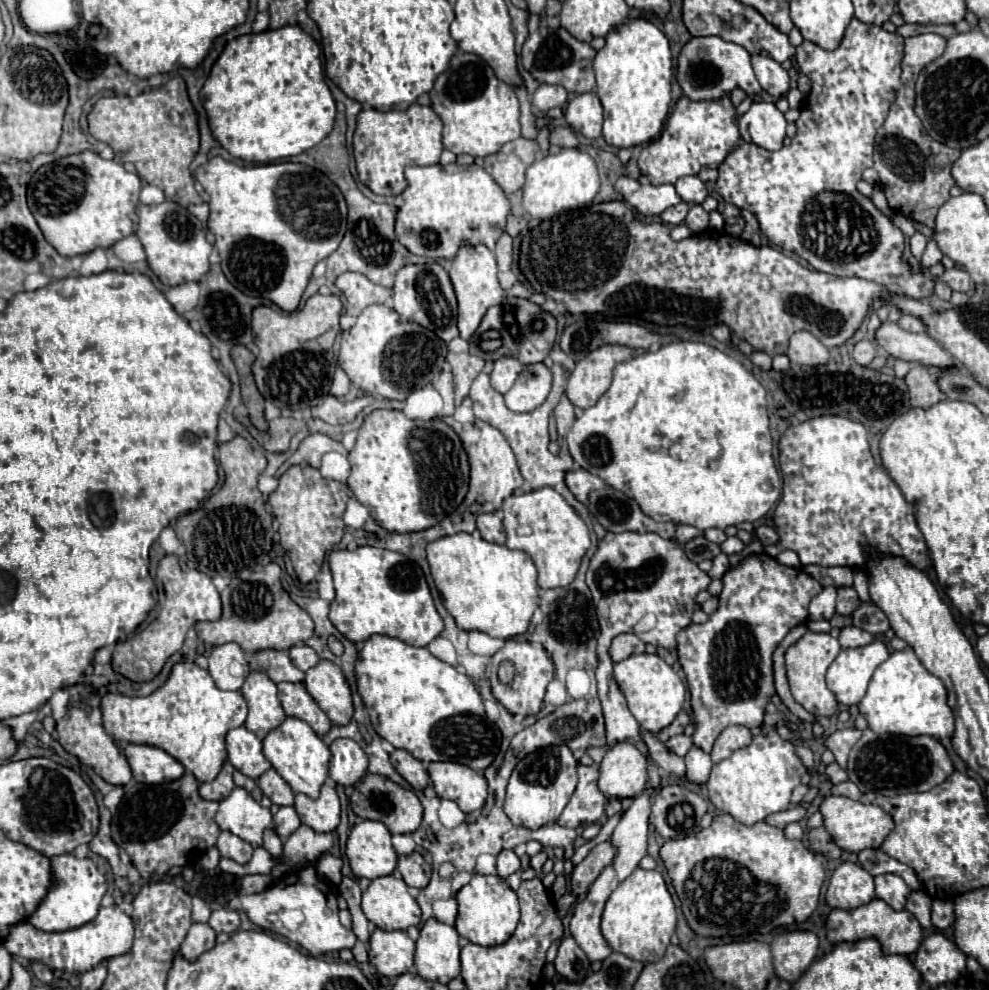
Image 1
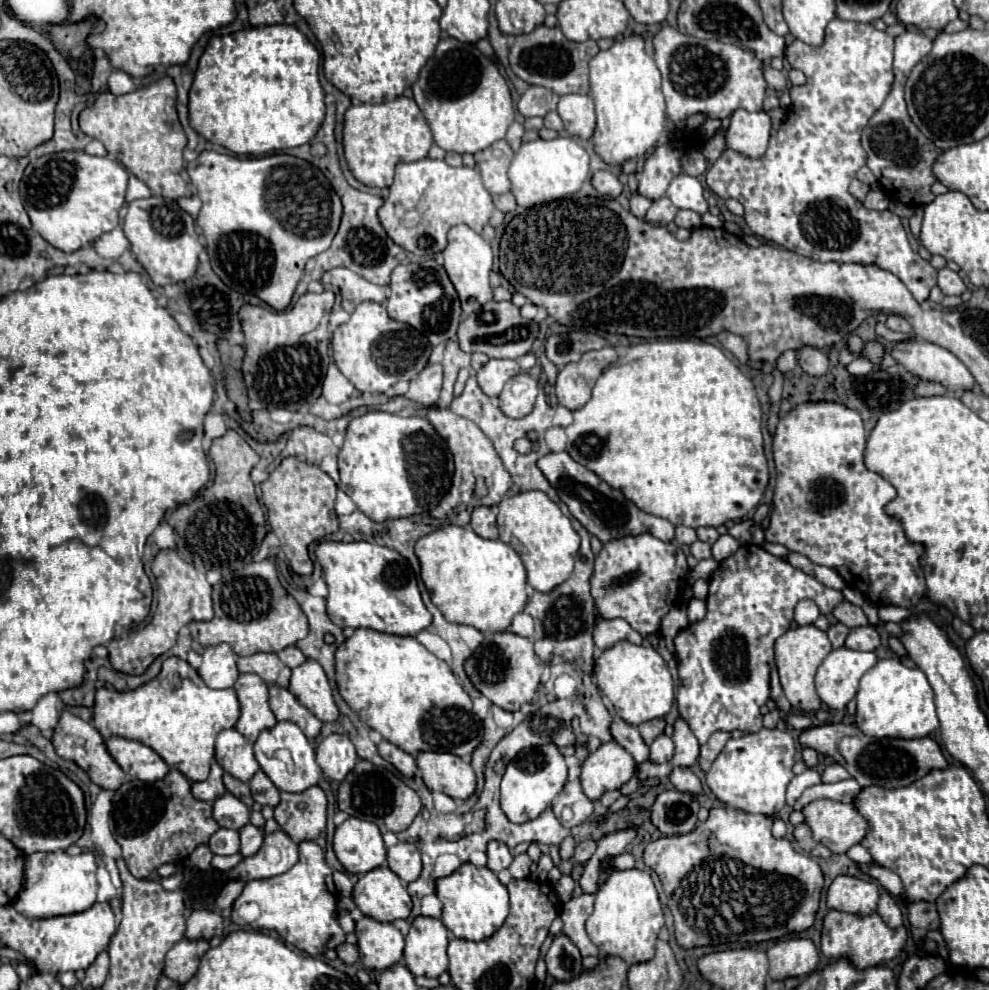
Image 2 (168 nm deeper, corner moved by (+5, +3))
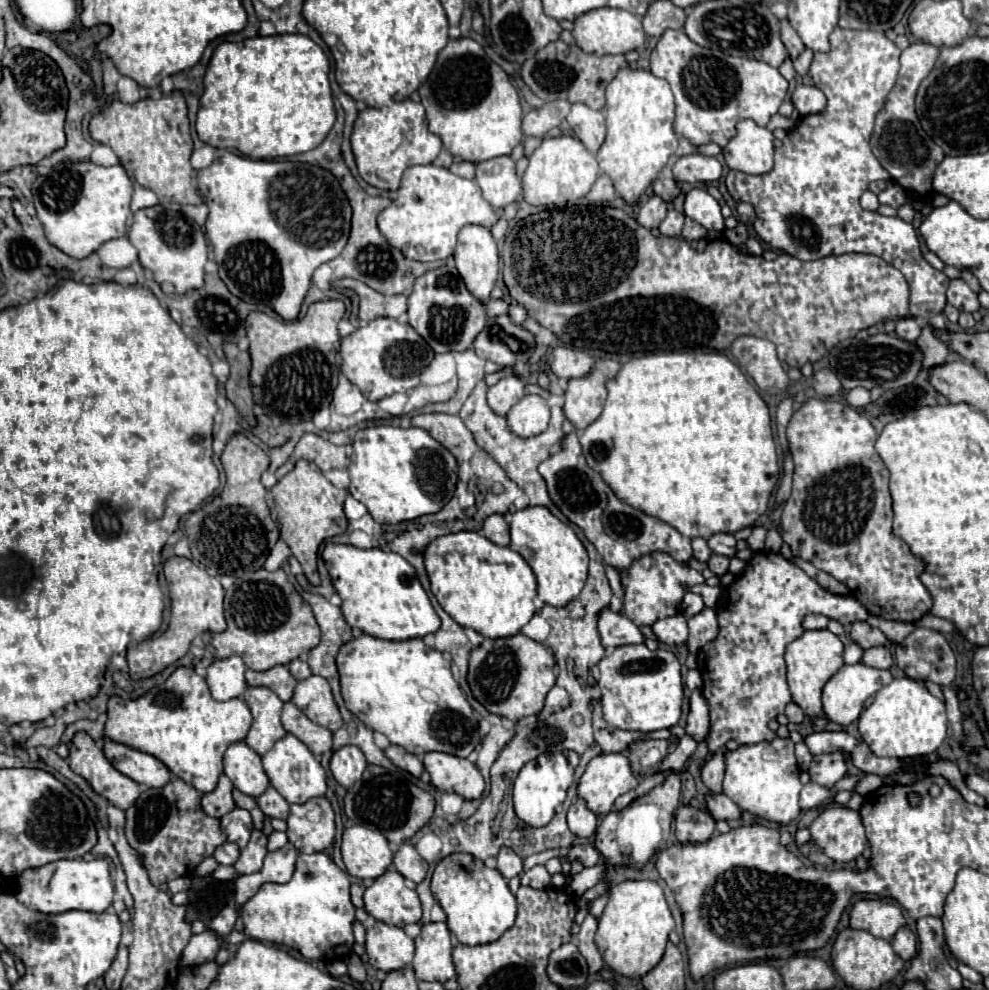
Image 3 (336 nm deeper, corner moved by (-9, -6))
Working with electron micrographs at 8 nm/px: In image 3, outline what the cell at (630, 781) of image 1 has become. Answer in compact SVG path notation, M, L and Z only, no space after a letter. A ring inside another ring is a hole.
M621 752L619 754L599 754L587 764L583 776L579 778L577 794L579 794L579 798L585 800L585 806L591 812L609 814L613 810L613 802L617 800L617 796L633 790L637 784L639 784L639 780L635 778L635 774L631 774L631 766L629 766L625 754L621 754Z

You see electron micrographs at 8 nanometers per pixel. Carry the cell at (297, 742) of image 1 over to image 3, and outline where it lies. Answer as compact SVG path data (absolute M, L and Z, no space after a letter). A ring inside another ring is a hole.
M287 734L279 742L275 742L275 746L263 756L263 768L269 776L271 786L279 790L279 794L283 794L283 798L287 798L289 804L305 804L311 798L325 796L327 790L325 770L321 768L319 760L311 754L311 750L293 734Z

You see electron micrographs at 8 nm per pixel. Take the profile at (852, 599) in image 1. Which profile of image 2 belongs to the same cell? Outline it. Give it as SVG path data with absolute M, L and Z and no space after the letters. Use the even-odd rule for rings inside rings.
M841 601L841 603L839 603L837 607L835 607L833 615L835 615L835 619L837 619L837 621L845 623L847 627L859 627L859 625L869 625L869 621L867 621L865 613L861 611L861 607L857 607L857 605L849 603L849 601Z

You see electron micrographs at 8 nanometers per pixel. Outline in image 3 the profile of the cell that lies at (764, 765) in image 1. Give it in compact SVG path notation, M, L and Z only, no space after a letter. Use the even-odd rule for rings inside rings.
M775 738L771 742L757 742L751 746L743 744L737 750L725 750L723 794L741 810L777 824L789 824L801 814L799 792L799 768L793 754L793 742L789 738Z

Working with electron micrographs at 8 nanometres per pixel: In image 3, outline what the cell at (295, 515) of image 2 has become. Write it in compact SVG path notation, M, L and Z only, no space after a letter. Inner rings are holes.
M299 460L295 468L271 488L271 494L275 500L277 520L281 524L281 538L289 544L293 556L299 560L307 580L313 586L319 586L317 550L325 538L343 534L347 530L347 518L343 512L347 490L335 488L317 466L311 466L307 460Z

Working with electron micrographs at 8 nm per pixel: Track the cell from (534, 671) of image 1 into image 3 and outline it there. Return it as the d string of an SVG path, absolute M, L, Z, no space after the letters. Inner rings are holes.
M515 634L509 638L485 638L479 646L471 650L467 684L477 702L481 702L491 714L519 722L523 716L539 714L545 696L555 684L553 674L555 658L547 652L545 644L531 640L525 634Z

